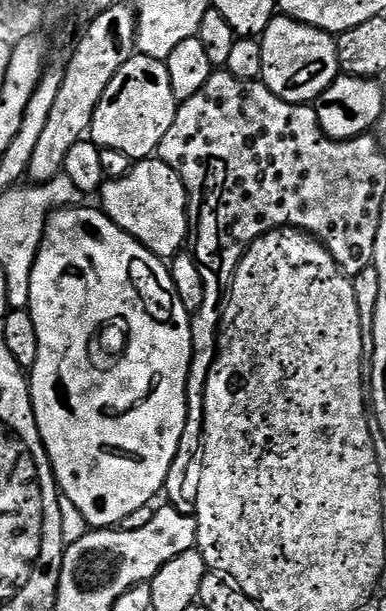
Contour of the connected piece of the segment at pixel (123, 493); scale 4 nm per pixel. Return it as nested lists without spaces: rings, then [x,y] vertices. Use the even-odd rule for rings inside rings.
[[[79,206],[62,207],[52,211],[45,223],[45,230],[41,237],[41,243],[37,247],[37,254],[35,264],[32,268],[31,274],[31,292],[29,293],[28,312],[35,323],[35,332],[38,333],[39,351],[36,356],[36,362],[32,369],[29,371],[30,379],[30,394],[32,396],[33,411],[35,412],[36,426],[40,430],[40,438],[45,445],[45,451],[49,457],[49,462],[59,462],[61,465],[55,472],[58,489],[65,497],[73,504],[75,508],[79,509],[79,512],[83,513],[83,518],[87,520],[89,526],[92,529],[108,529],[120,525],[123,518],[129,516],[139,508],[150,505],[154,500],[153,498],[158,496],[164,491],[165,482],[167,480],[167,473],[171,472],[171,462],[175,460],[175,453],[178,452],[179,442],[182,440],[184,425],[187,420],[187,376],[189,375],[189,369],[191,368],[191,360],[193,359],[193,352],[189,344],[189,332],[183,325],[183,318],[181,322],[182,307],[177,294],[177,288],[172,280],[172,274],[170,267],[166,264],[166,261],[162,258],[155,256],[150,250],[141,242],[135,240],[127,231],[119,228],[114,221],[111,221],[106,216],[105,212],[98,207],[94,208],[79,208]]]

